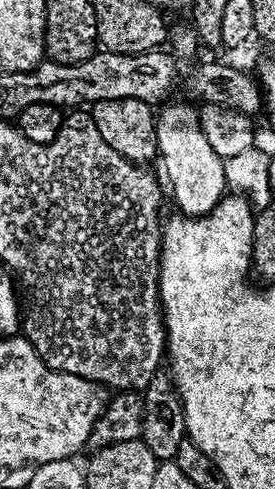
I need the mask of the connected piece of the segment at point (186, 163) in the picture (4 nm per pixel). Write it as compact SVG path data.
M175 102L166 106L157 114L155 140L158 157L163 157L163 170L171 181L171 194L179 205L178 213L183 216L208 214L228 189L223 159L209 148L209 140L205 140L205 132L199 123L199 111L194 105Z

